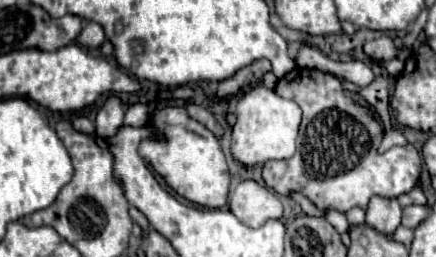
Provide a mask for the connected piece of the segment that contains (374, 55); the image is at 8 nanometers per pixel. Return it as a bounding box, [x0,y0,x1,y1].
[364,37,398,61]

